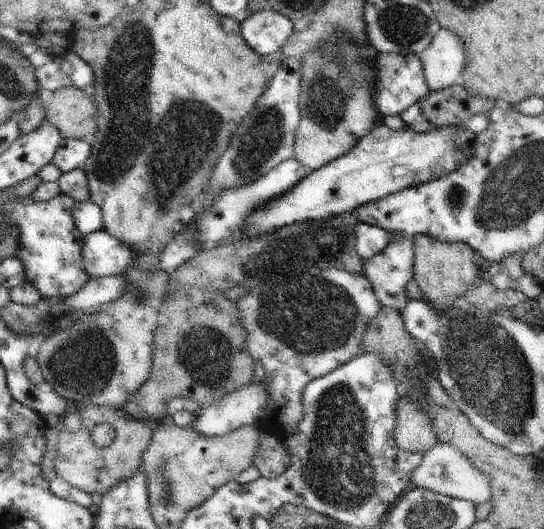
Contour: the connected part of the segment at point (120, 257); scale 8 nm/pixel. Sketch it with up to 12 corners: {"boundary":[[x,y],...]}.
{"boundary":[[103,229],[84,238],[84,271],[92,278],[124,274],[135,260]]}

